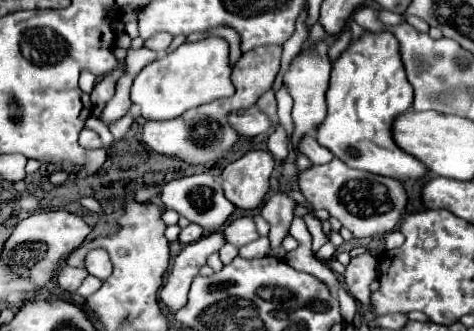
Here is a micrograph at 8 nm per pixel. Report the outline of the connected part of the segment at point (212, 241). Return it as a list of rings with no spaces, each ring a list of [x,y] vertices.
[[[219,229],[219,231],[213,231],[205,237],[201,237],[195,243],[185,245],[183,251],[175,257],[167,283],[159,291],[161,303],[171,313],[177,313],[177,309],[181,309],[185,305],[191,281],[197,277],[199,269],[207,263],[207,257],[211,253],[217,253],[223,245],[225,245],[225,233]]]

